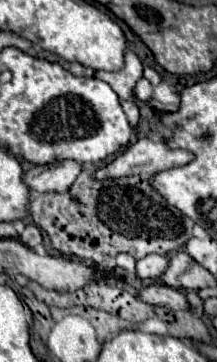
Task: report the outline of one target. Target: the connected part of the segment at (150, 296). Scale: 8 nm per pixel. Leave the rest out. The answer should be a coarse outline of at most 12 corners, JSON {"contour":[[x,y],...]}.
{"contour":[[152,284],[138,298],[172,310],[192,308],[184,292]]}

